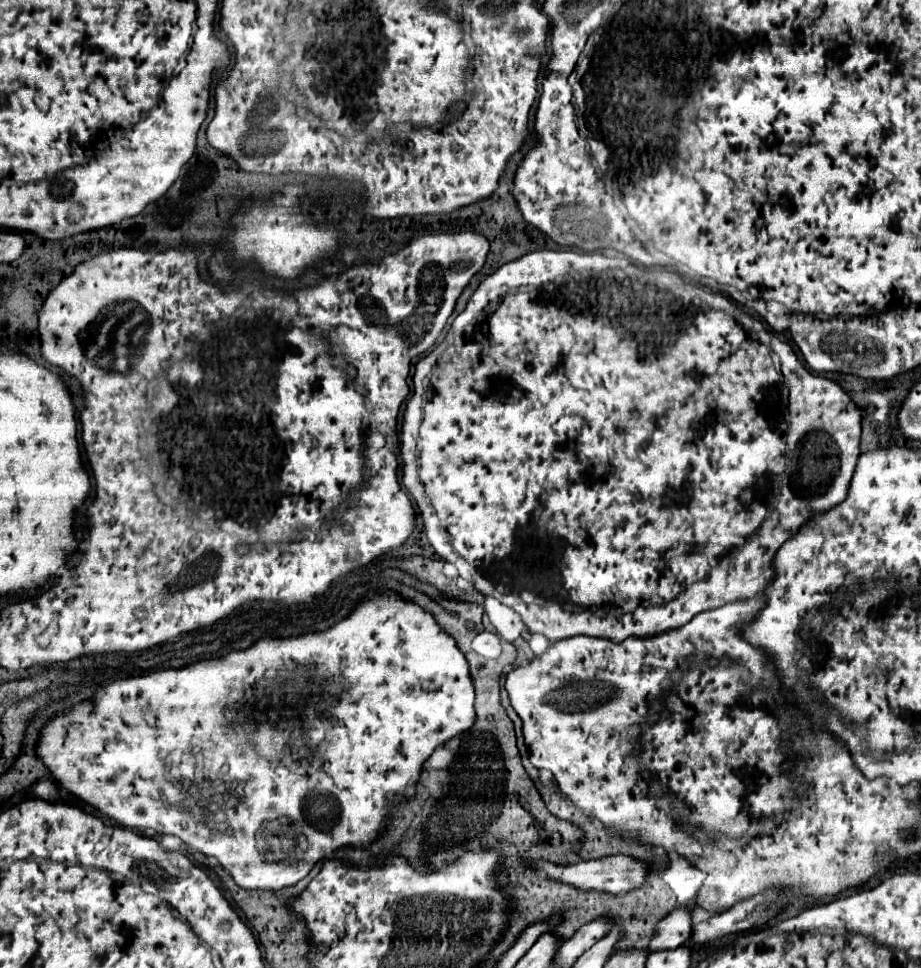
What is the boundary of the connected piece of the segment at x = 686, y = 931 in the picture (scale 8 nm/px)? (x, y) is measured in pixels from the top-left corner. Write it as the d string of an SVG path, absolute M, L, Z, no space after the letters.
M678 908L672 914L668 914L664 920L658 922L654 936L648 944L648 952L674 950L690 940L690 932L692 932L690 910Z

